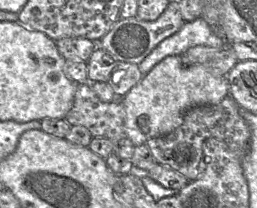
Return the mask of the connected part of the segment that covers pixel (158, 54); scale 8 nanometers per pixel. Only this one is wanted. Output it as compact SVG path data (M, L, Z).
M199 17L184 22L175 34L161 41L139 64L142 75L146 75L156 64L168 56L181 55L194 46L222 47L224 38L213 31L208 23Z

